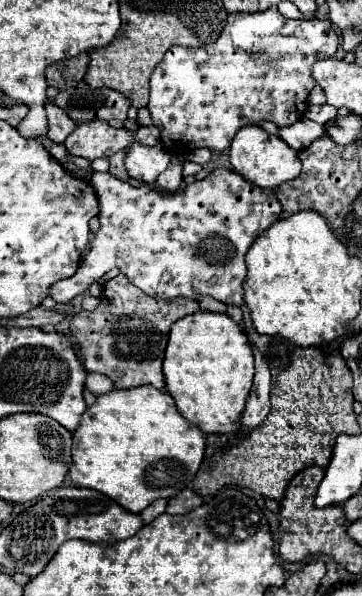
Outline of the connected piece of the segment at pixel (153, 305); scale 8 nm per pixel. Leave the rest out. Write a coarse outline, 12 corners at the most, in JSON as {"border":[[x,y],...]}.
{"border":[[124,274],[68,318],[84,368],[164,388],[190,298],[148,298]]}

